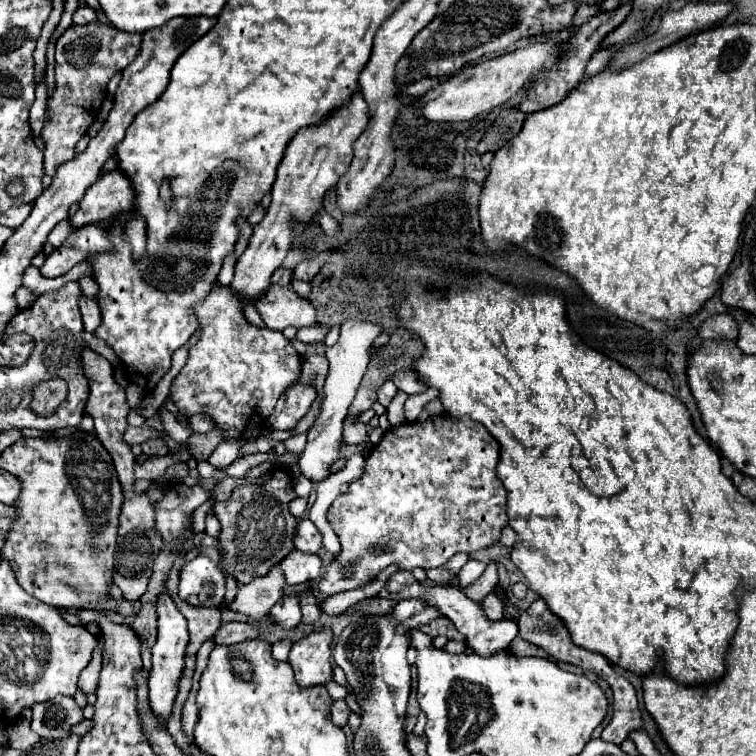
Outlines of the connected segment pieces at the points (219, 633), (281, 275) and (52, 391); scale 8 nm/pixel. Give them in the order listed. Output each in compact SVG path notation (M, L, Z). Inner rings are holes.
M230 622L216 630L212 642L214 642L214 646L228 646L228 644L238 644L238 642L244 642L244 640L250 640L256 636L258 636L258 632L252 624Z
M280 266L274 274L272 274L272 282L274 284L290 284L290 280L292 280L292 274L294 274L294 270L292 268L284 268L284 266Z
M62 378L41 382L32 391L33 399L30 404L31 410L34 410L40 416L54 414L54 410L60 406L60 402L68 394L66 388L68 386L66 386L66 382Z

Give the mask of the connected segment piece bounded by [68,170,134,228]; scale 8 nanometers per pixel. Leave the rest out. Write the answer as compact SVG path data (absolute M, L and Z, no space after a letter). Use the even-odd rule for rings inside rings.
M112 170L104 174L90 190L84 194L82 202L78 202L78 210L74 216L70 216L70 226L82 228L86 224L98 224L106 222L118 212L130 210L134 204L134 190L128 178Z

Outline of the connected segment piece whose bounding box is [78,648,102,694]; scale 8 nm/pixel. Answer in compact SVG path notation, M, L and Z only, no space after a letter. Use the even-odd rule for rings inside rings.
M96 648L92 652L92 660L90 664L82 670L78 686L84 694L92 694L98 690L98 676L100 676L100 668L102 668L102 656L100 656L100 648Z

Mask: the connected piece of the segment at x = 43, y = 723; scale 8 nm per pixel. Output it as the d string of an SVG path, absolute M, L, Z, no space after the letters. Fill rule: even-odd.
M56 696L54 700L46 700L46 702L40 702L40 704L34 704L32 706L32 730L42 736L42 738L48 738L48 740L56 740L56 738L66 738L68 730L78 724L82 720L82 708L74 702L74 698L70 696Z

